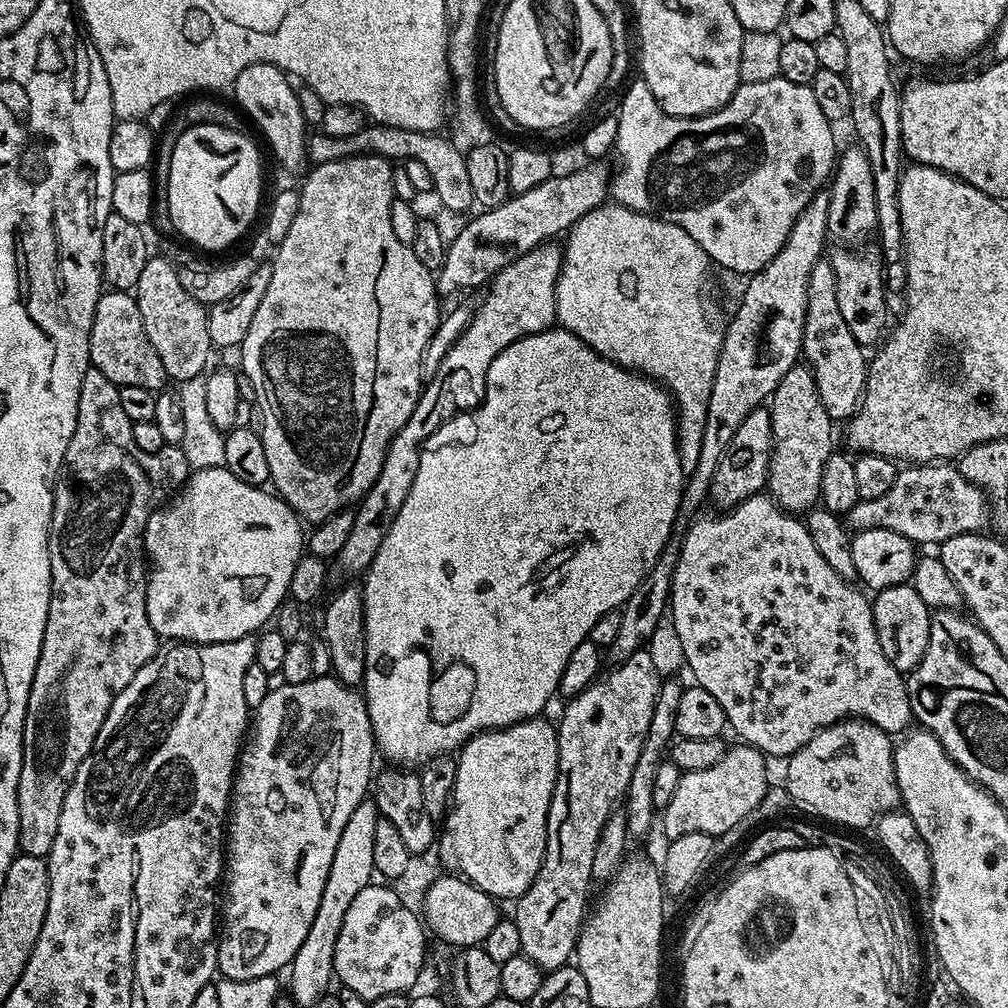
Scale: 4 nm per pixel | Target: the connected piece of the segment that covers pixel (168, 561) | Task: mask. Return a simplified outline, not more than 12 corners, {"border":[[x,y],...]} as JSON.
{"border":[[198,469],[146,522],[168,642],[251,636],[306,552],[290,505]]}

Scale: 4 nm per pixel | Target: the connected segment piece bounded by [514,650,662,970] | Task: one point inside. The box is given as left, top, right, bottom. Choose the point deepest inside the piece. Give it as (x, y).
(600, 736)

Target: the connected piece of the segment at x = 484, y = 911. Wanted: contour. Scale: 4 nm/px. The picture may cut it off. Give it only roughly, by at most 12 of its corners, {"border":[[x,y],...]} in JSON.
{"border":[[459,874],[424,892],[427,931],[453,949],[483,945],[497,901]]}

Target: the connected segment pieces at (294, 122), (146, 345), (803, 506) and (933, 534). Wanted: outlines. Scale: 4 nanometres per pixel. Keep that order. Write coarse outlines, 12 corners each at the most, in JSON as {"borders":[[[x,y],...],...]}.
{"borders":[[[246,66],[237,100],[284,168],[305,167],[309,133],[289,73]],[[101,291],[88,359],[120,388],[169,379],[135,295]],[[811,368],[770,397],[767,491],[793,514],[817,507],[833,420]],[[948,462],[899,469],[846,514],[917,546],[984,532],[990,501]]]}

